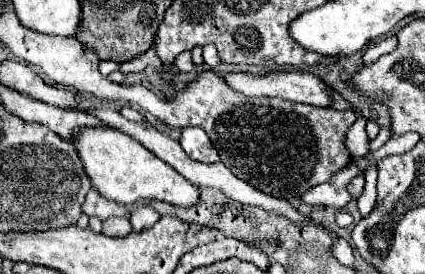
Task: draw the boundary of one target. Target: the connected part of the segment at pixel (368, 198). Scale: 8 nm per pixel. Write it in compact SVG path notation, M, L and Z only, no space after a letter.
M370 165L365 175L365 188L358 199L358 209L362 213L362 217L366 217L376 203L376 181L377 181L377 166Z

